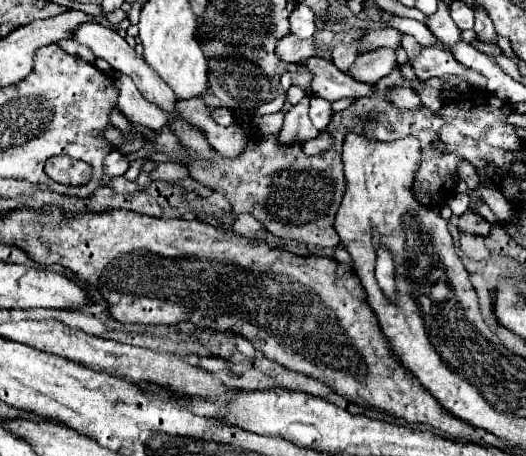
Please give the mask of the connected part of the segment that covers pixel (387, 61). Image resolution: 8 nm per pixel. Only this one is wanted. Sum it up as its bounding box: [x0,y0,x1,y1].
[347,48,395,84]

